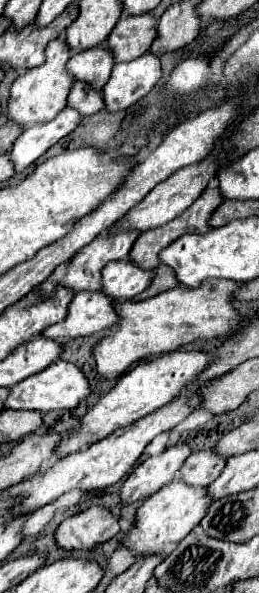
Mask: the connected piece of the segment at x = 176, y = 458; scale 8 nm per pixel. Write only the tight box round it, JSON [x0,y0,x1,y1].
[120,445,190,505]

